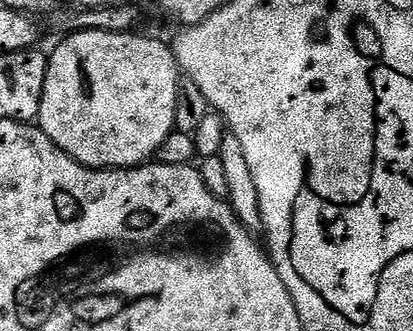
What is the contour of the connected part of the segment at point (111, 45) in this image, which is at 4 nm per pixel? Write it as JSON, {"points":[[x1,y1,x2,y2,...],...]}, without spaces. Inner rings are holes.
{"points":[[74,31,48,55,46,85,42,89,40,130,83,167,123,169,139,167,155,156,156,150,176,130,174,105,182,72,171,46,148,35,127,31]]}

